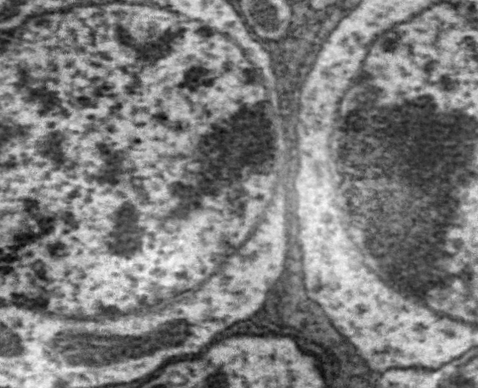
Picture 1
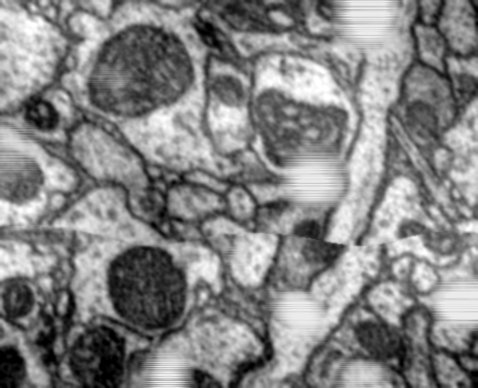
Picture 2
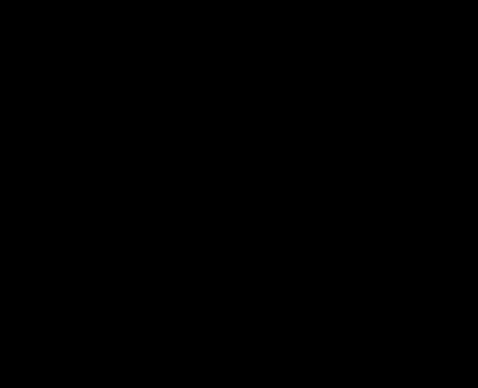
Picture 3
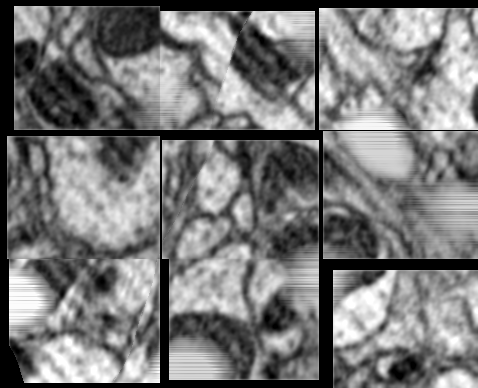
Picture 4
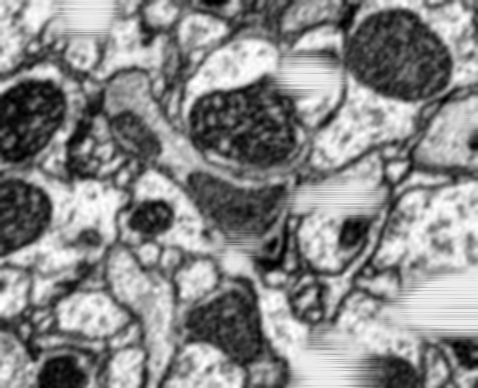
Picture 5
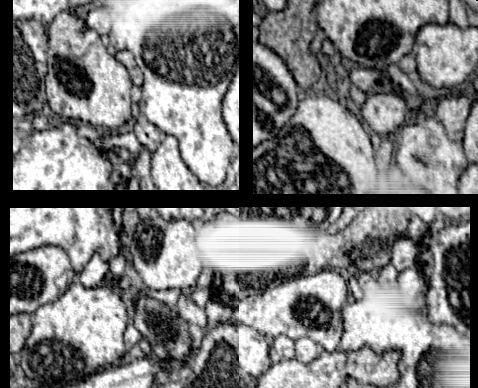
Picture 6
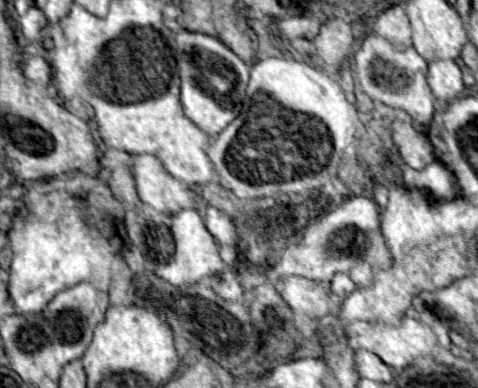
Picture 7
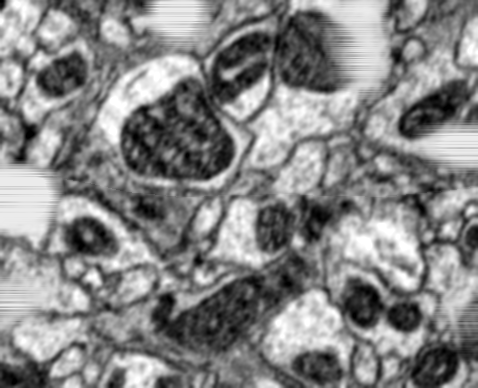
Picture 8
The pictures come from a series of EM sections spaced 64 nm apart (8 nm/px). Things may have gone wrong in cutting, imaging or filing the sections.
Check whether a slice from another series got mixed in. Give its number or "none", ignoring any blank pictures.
1

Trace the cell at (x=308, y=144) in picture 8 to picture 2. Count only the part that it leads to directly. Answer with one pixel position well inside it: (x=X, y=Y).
(x=184, y=202)

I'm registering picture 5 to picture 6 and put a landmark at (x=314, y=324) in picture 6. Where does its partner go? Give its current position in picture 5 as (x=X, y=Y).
(x=153, y=224)

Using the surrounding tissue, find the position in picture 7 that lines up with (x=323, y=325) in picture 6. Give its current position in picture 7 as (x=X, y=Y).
(x=371, y=250)

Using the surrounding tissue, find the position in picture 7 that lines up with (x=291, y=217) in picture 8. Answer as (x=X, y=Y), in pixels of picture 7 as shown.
(x=139, y=233)

